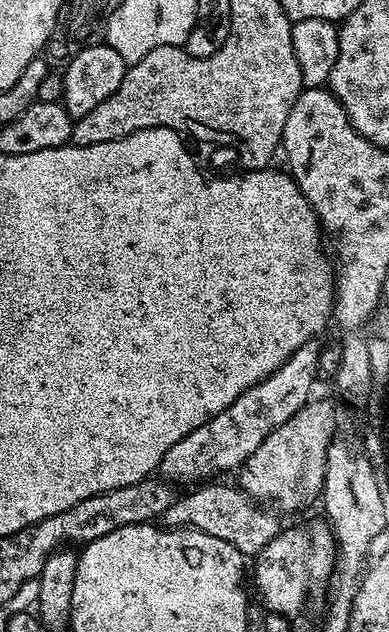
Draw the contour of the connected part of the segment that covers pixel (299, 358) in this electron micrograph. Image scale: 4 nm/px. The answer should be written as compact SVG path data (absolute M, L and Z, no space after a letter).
M312 339L298 348L286 364L282 364L266 380L254 384L230 408L218 412L202 428L194 428L190 436L182 436L166 456L162 456L158 467L159 477L165 482L181 484L180 482L192 482L188 484L204 484L217 476L224 476L227 470L235 471L244 465L244 461L258 449L258 444L274 432L290 416L294 416L313 397L312 386L317 381L319 370L317 368L321 343Z

